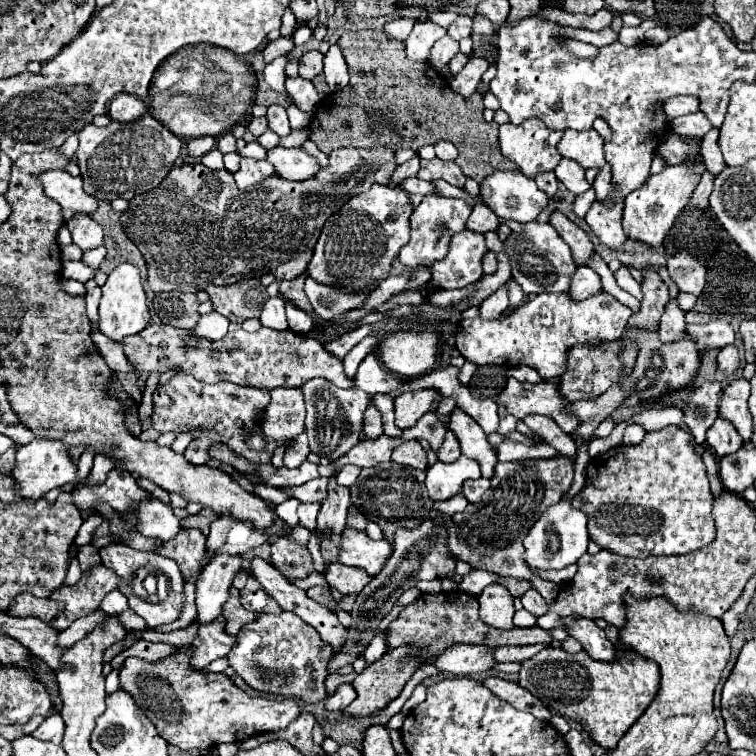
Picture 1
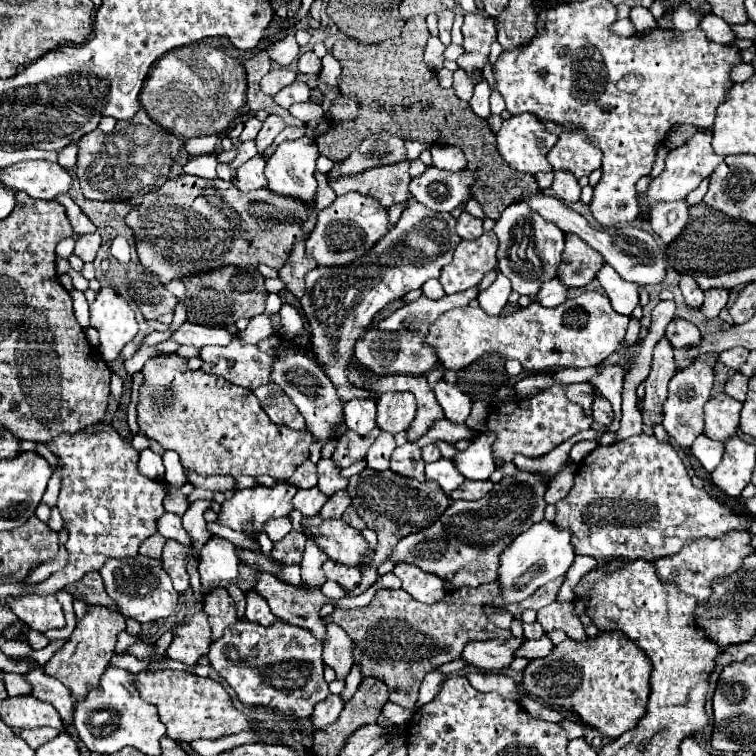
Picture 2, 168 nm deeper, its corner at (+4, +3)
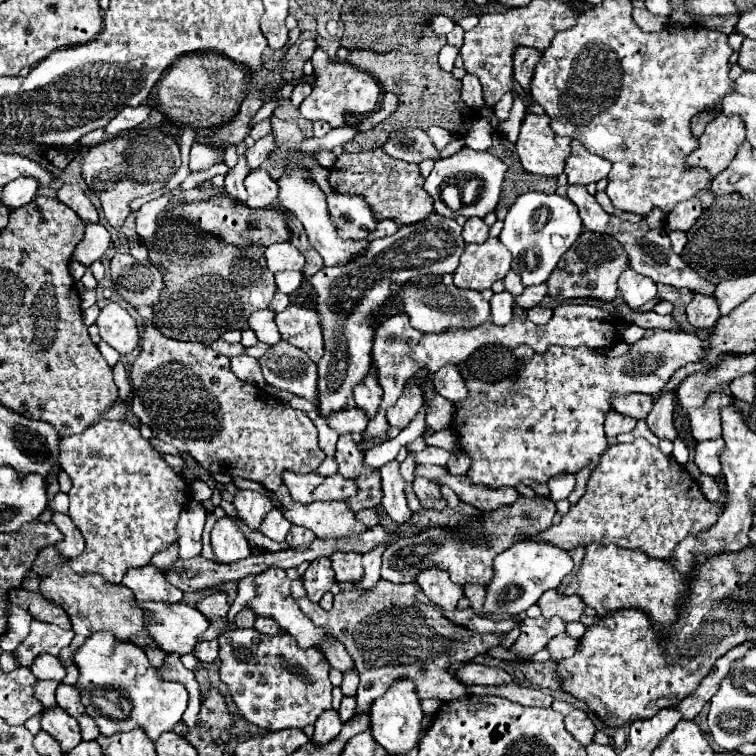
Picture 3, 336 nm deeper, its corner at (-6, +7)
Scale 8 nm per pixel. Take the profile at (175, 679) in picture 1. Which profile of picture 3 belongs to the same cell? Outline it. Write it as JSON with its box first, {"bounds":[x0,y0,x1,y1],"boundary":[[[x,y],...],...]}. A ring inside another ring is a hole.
{"bounds":[200,689,234,729],"boundary":[[[216,689],[208,691],[202,709],[200,709],[200,721],[206,729],[230,729],[234,717],[226,709],[224,695],[220,695]]]}

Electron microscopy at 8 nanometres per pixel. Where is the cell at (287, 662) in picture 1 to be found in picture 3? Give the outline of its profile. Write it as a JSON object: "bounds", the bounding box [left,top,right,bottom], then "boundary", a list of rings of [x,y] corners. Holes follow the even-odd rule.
{"bounds":[220,629,332,731],"boundary":[[[230,629],[220,639],[220,681],[228,685],[228,693],[238,713],[270,731],[314,725],[316,719],[332,709],[332,683],[328,679],[330,665],[320,651],[300,651],[290,635],[260,635],[256,629]]]}

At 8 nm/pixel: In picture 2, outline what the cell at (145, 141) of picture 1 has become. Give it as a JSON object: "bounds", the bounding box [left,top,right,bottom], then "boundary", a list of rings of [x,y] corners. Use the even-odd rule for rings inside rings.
{"bounds":[76,111,178,201],"boundary":[[[138,111],[132,119],[116,121],[112,133],[94,129],[78,141],[76,175],[82,195],[98,201],[126,201],[132,197],[144,197],[168,181],[178,147],[178,137],[158,127],[146,111]]]}

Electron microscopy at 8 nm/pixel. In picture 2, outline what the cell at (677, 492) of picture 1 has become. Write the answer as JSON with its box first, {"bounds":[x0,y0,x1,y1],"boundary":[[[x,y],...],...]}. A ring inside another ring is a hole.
{"bounds":[556,435,750,559],"boundary":[[[634,435],[614,445],[598,445],[578,467],[570,493],[556,503],[556,523],[574,531],[574,549],[580,555],[594,559],[646,559],[676,555],[682,545],[700,537],[722,537],[732,529],[748,529],[750,519],[730,507],[724,507],[712,499],[704,489],[692,485],[690,475],[678,457],[676,449],[668,441],[658,441],[654,435]]]}

